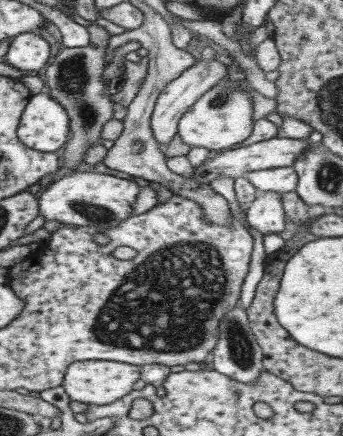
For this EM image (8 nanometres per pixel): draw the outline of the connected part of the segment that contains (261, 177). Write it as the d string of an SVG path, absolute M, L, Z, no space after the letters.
M292 166L246 172L246 179L260 191L272 190L280 194L296 190L298 174Z

